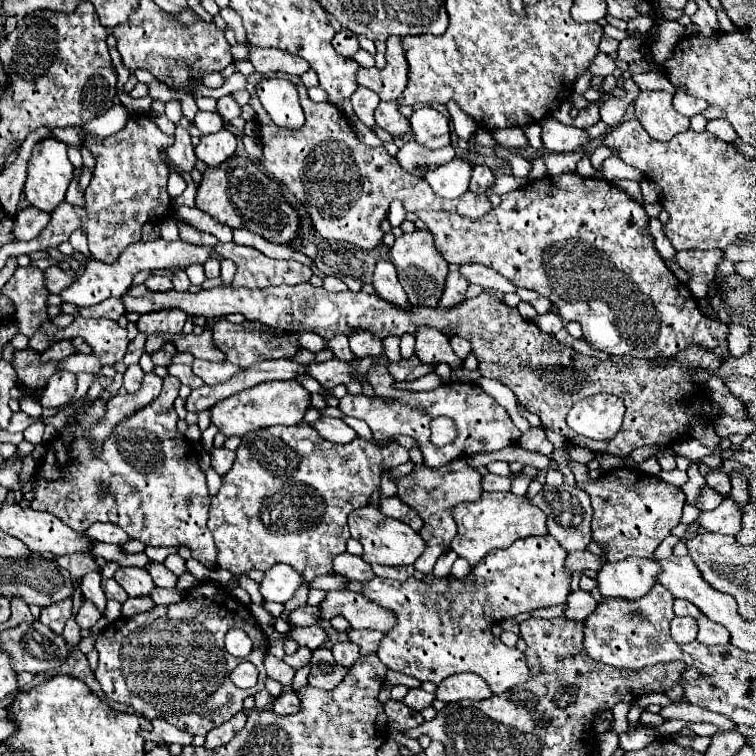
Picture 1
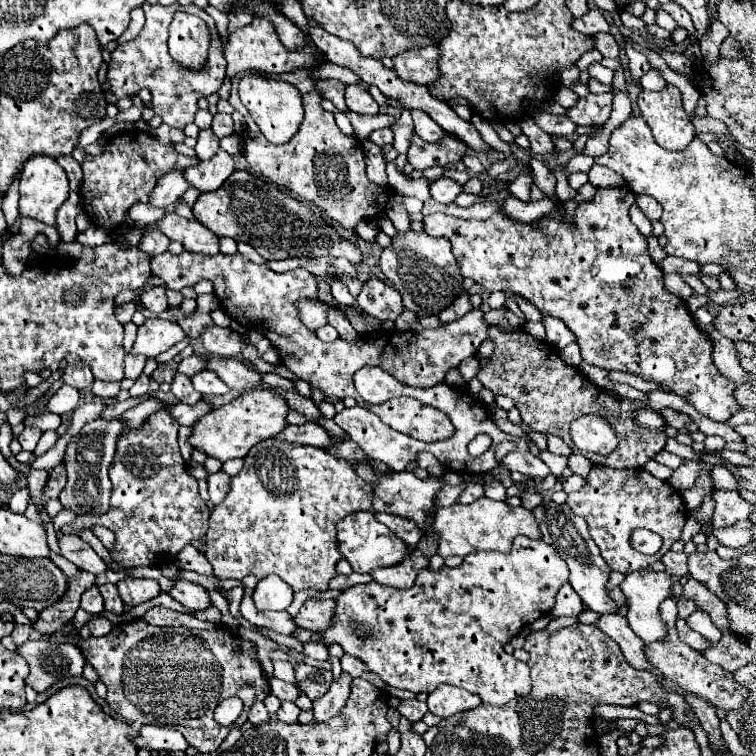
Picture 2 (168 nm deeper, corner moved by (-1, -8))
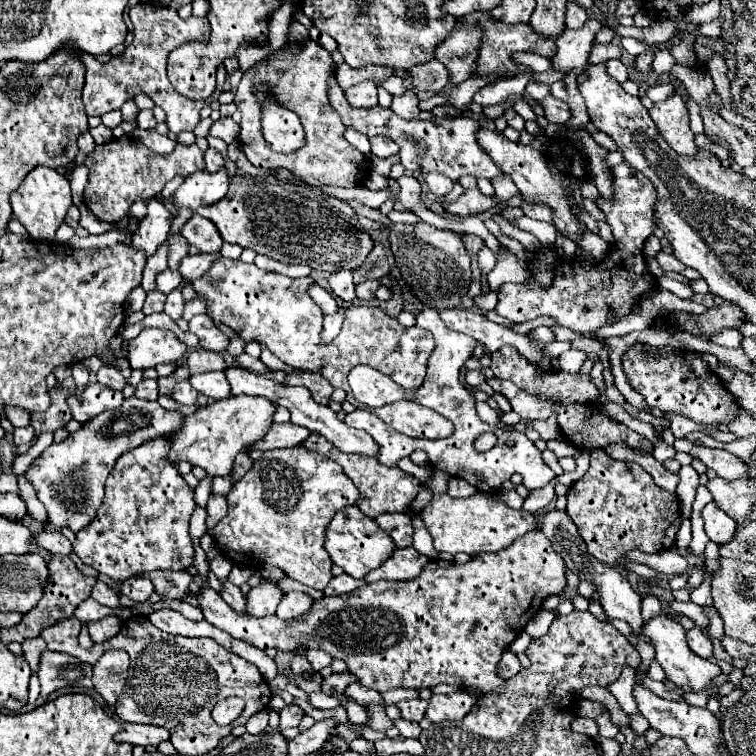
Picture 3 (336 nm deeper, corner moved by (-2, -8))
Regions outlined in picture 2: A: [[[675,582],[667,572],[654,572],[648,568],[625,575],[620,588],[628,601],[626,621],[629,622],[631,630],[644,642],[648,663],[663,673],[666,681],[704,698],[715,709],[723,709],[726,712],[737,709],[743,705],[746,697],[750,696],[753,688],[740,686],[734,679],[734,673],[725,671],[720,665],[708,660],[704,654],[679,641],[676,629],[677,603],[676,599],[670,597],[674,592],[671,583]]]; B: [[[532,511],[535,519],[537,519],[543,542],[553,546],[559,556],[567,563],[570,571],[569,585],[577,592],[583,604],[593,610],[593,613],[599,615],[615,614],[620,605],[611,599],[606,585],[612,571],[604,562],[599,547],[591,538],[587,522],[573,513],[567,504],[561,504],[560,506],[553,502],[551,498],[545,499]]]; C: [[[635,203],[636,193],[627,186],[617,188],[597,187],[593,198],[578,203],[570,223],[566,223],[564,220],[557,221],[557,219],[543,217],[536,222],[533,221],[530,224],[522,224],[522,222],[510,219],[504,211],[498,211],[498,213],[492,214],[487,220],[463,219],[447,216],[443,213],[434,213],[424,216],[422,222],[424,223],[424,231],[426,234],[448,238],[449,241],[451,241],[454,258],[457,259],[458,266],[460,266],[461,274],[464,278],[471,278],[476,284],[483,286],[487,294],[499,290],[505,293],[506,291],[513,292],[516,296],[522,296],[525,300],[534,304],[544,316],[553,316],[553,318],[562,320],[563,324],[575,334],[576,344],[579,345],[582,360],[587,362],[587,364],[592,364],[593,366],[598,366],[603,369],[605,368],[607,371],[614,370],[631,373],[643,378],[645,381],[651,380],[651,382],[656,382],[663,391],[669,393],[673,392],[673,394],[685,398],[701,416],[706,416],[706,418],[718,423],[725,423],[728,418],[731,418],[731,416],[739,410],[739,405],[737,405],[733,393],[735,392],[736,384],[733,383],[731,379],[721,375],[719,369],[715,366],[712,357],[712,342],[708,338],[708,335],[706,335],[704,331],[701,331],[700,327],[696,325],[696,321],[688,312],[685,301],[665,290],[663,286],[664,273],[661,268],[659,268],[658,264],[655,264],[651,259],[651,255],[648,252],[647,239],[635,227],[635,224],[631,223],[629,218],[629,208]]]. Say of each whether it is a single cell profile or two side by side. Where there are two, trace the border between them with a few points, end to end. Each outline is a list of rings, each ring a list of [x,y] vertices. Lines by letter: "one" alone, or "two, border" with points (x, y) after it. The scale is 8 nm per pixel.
A: two, border (669, 597), (659, 605), (659, 614), (667, 627), (667, 636), (661, 641), (645, 645)
B: one
C: one

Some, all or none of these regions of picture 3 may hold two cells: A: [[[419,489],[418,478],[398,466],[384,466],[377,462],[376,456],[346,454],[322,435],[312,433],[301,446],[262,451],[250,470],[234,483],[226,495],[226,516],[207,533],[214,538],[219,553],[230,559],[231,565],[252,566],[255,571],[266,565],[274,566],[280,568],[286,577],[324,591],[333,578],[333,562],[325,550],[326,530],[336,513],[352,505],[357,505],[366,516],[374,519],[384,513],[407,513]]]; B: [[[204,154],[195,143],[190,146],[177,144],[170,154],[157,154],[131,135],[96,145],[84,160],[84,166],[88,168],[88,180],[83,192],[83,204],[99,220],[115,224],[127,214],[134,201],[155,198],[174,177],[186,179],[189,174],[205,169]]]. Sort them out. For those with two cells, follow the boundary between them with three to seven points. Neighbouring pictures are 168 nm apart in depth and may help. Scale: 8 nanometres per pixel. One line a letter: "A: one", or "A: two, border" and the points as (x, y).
A: two, border (302, 445), (333, 459), (345, 471), (360, 494), (357, 504)
B: one

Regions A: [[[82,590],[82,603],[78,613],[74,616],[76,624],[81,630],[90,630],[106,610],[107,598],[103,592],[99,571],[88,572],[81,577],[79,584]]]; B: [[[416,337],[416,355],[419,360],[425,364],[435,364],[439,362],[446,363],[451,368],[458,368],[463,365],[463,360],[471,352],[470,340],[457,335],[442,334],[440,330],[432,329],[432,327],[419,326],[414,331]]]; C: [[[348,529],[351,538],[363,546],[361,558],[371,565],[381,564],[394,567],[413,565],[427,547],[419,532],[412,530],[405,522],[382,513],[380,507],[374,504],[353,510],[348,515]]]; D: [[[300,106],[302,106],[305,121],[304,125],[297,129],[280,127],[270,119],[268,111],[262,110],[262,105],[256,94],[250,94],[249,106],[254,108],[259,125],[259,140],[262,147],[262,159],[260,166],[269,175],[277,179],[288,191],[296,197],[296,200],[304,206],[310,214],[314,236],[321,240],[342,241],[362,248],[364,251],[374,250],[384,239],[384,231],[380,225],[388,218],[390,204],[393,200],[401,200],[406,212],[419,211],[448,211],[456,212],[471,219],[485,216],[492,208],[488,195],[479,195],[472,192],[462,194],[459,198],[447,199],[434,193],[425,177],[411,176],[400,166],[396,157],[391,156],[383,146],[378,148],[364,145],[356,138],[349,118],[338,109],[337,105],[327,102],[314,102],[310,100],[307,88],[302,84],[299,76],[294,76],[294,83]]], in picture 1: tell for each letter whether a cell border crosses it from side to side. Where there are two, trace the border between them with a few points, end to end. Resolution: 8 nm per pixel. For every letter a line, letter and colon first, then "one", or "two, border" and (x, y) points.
A: two, border (83, 597), (86, 597), (102, 613)
B: two, border (450, 335), (448, 337), (449, 346), (462, 361)
C: one
D: one

